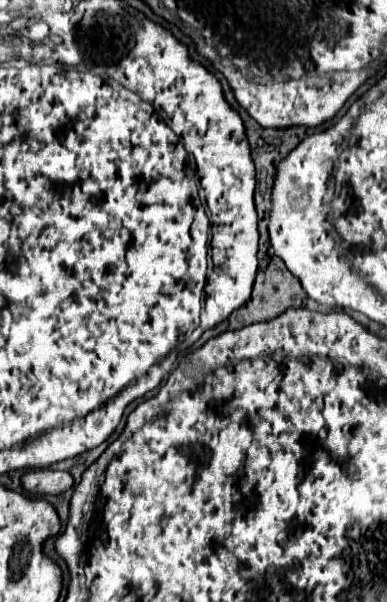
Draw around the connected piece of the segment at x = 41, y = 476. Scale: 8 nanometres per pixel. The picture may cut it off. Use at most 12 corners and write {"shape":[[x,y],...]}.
{"shape":[[31,470],[21,478],[31,494],[51,496],[73,486],[59,470]]}

